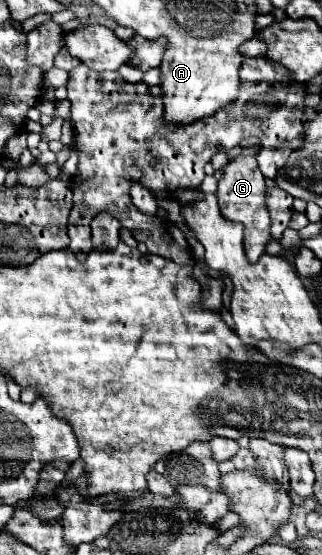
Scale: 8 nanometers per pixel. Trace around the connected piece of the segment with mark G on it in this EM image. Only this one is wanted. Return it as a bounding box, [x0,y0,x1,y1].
[217,148,271,262]

